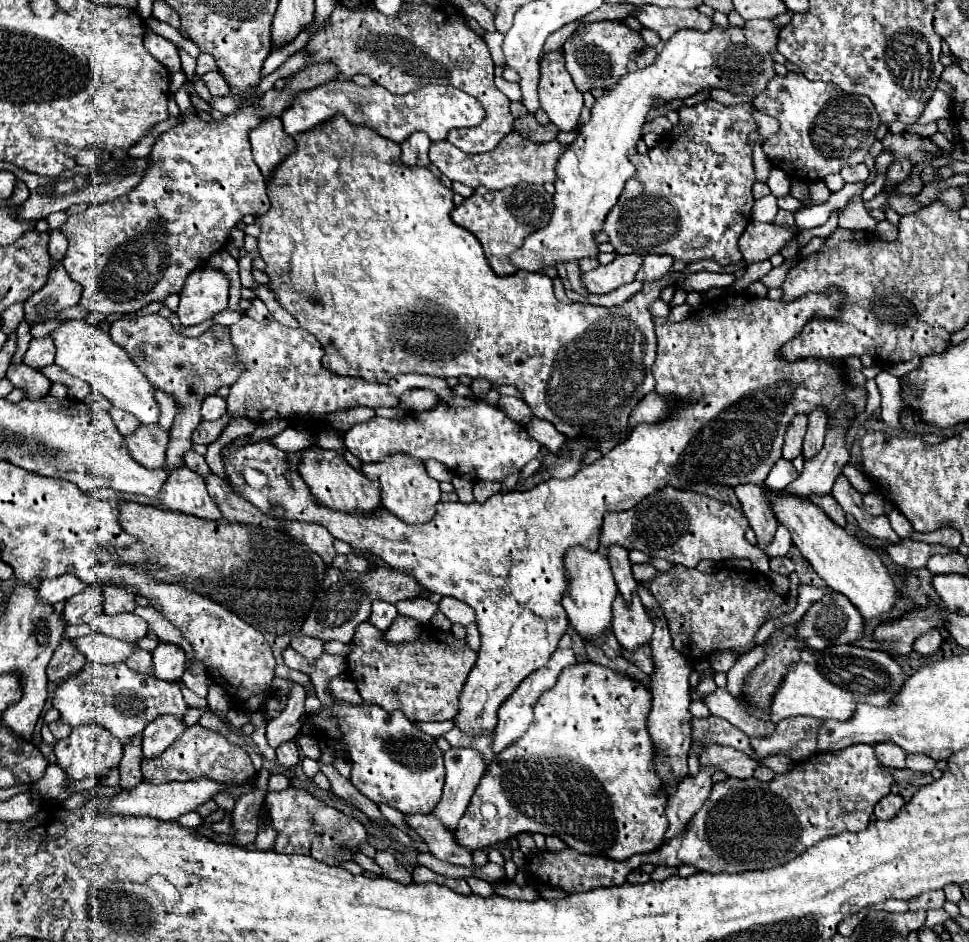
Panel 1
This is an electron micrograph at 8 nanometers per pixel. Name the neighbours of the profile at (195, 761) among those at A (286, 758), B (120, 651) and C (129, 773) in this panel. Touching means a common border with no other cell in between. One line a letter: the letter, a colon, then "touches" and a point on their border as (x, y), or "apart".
A: apart
B: apart
C: touches (140, 770)

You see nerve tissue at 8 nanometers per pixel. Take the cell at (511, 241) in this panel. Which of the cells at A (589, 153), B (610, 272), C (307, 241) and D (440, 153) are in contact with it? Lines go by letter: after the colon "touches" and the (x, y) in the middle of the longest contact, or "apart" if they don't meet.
A: touches (532, 232)
B: apart
C: touches (481, 245)
D: touches (507, 186)

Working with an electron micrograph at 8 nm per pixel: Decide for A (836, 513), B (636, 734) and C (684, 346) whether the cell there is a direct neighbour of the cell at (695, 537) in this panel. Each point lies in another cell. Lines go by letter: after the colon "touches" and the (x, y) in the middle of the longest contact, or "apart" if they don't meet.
A: apart
B: apart
C: touches (636, 507)

